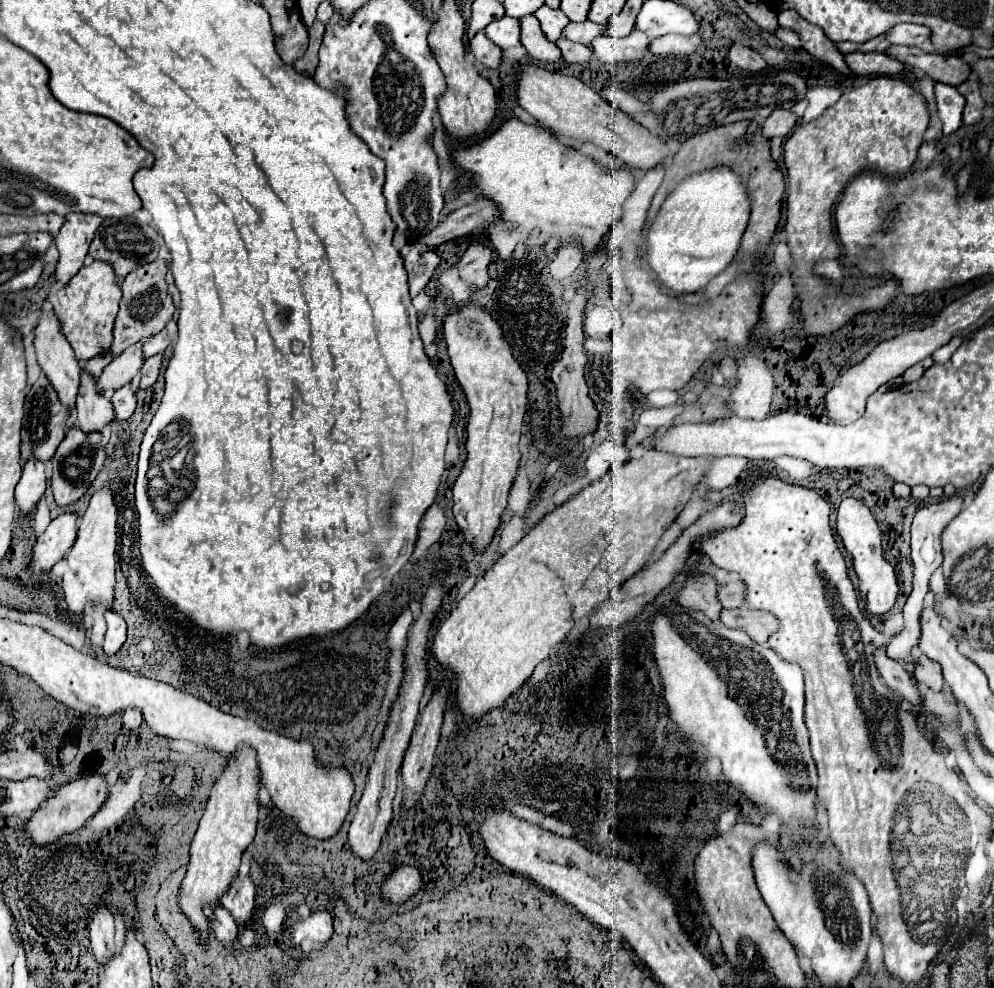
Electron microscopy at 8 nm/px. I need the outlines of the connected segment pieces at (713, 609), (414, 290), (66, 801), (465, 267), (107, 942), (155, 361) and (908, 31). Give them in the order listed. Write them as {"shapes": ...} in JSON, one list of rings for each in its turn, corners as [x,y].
{"shapes":[[[[697,575],[693,579],[689,579],[683,587],[683,591],[679,593],[679,603],[687,609],[695,609],[705,613],[711,621],[719,623],[719,613],[721,613],[721,605],[717,599],[717,583],[707,577],[707,575]]],[[[405,243],[401,247],[401,257],[405,261],[405,269],[409,275],[409,291],[413,297],[429,283],[441,259],[433,249],[423,249],[417,243]]],[[[99,775],[79,777],[79,779],[59,787],[57,791],[53,791],[51,797],[47,797],[41,803],[41,807],[37,811],[33,811],[33,815],[25,823],[25,837],[31,841],[37,841],[39,845],[49,845],[49,843],[61,839],[63,835],[81,829],[103,805],[107,793],[109,793],[109,787],[107,787],[105,779]]],[[[471,243],[469,249],[463,253],[463,257],[459,259],[457,263],[457,269],[459,269],[459,275],[463,279],[467,279],[469,283],[473,283],[475,287],[485,287],[487,285],[487,267],[491,263],[491,247],[485,245],[485,243]]],[[[101,907],[91,925],[89,925],[89,939],[91,939],[91,949],[97,959],[97,963],[103,967],[113,955],[115,955],[115,943],[113,943],[113,933],[115,933],[115,921],[109,909]]],[[[155,355],[155,357],[145,359],[143,369],[141,369],[139,389],[149,389],[149,387],[157,381],[157,377],[159,377],[159,367],[161,367],[161,359],[163,359],[163,355]]],[[[901,23],[889,31],[887,41],[895,45],[907,45],[907,47],[925,47],[925,43],[931,41],[931,29],[927,29],[925,25]]]]}

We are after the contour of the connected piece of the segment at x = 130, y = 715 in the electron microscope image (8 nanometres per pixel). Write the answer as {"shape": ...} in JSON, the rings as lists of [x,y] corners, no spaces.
{"shape":[[[137,709],[123,711],[123,725],[127,729],[137,729],[137,727],[141,727],[141,723],[143,723],[143,719],[141,719],[141,713]]]}

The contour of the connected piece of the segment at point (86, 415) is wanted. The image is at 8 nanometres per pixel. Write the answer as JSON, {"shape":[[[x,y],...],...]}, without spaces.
{"shape":[[[81,373],[81,389],[77,395],[75,419],[75,425],[83,429],[83,433],[101,433],[115,419],[111,401],[101,397],[95,387],[95,379],[87,373]]]}

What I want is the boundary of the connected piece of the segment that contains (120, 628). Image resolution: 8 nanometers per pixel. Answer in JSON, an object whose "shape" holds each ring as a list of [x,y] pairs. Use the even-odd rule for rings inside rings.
{"shape":[[[107,611],[105,621],[107,621],[107,631],[105,631],[105,641],[103,641],[103,651],[105,651],[105,655],[113,657],[125,643],[127,625],[115,611]]]}

